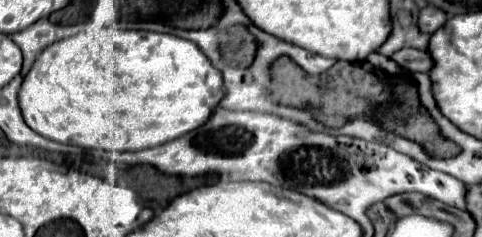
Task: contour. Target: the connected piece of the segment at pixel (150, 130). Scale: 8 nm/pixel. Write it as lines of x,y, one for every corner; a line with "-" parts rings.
101,30
45,48
23,80
19,106
29,128
49,140
107,152
133,152
201,128
223,96
221,70
191,40
157,32

